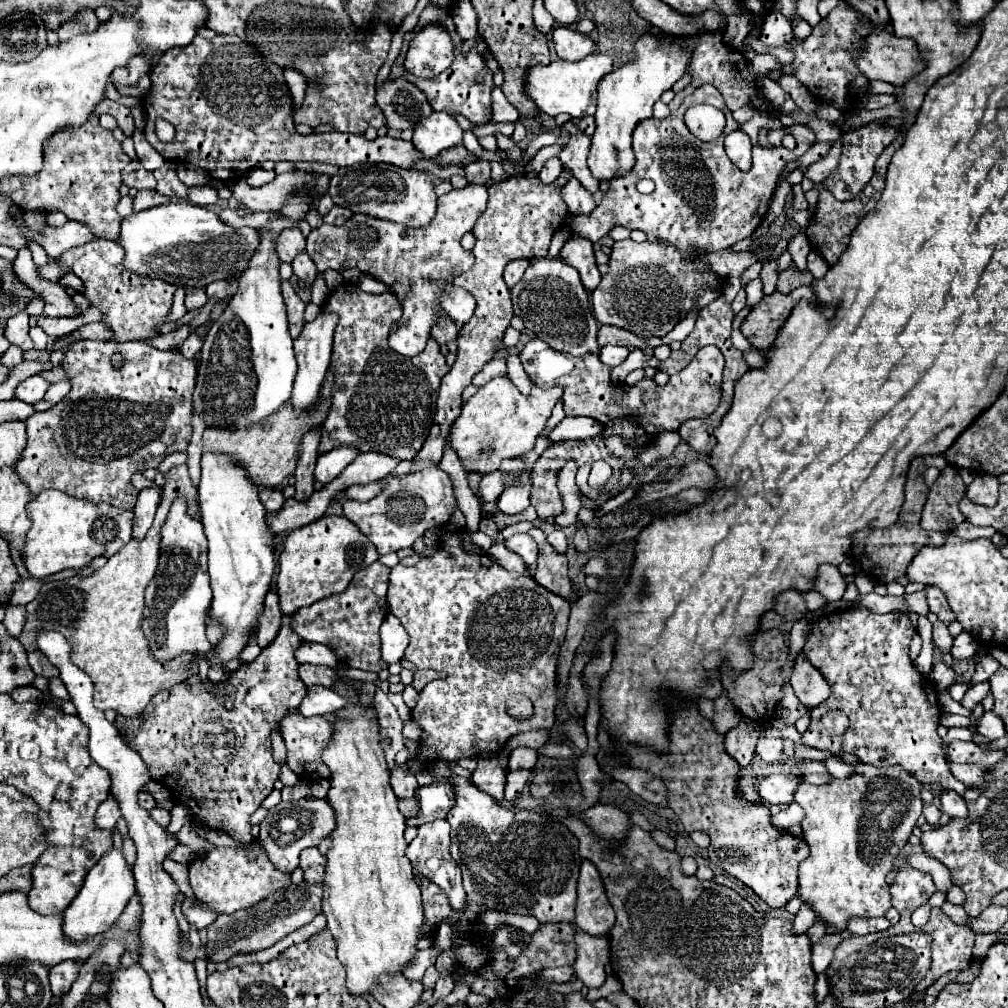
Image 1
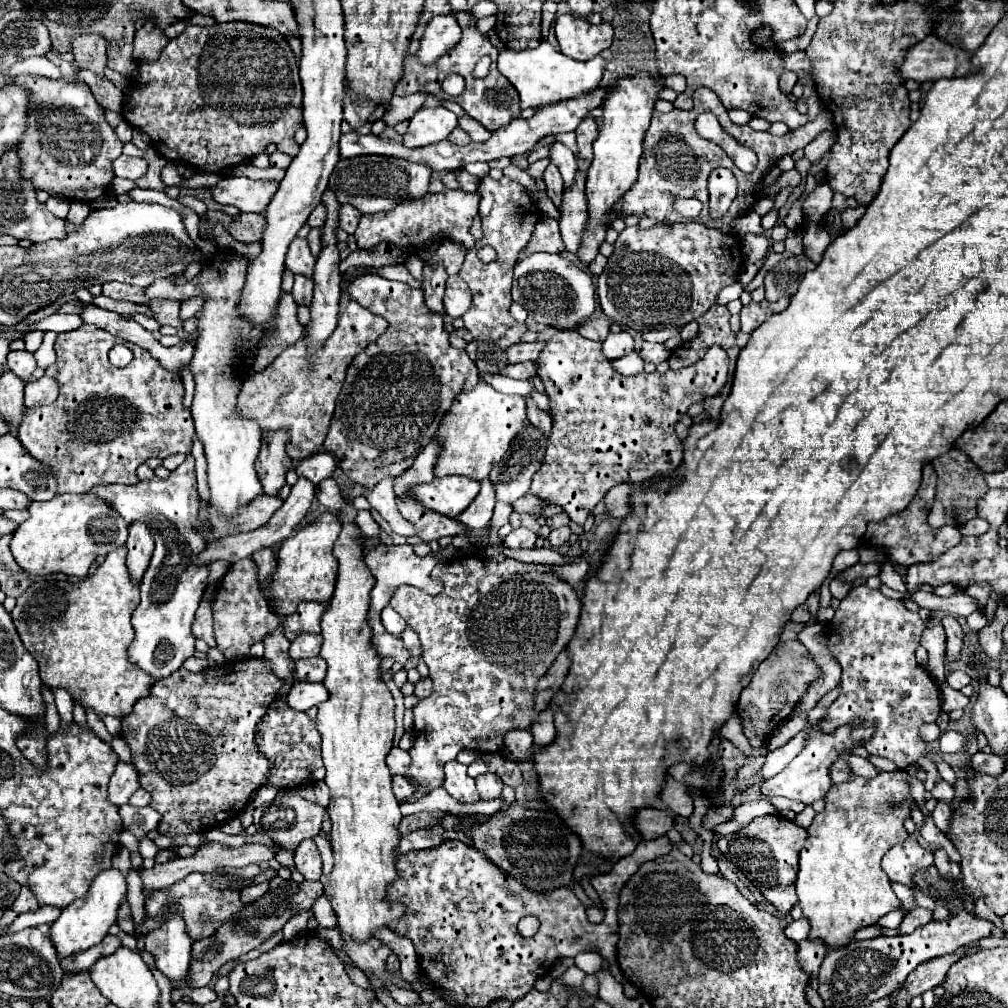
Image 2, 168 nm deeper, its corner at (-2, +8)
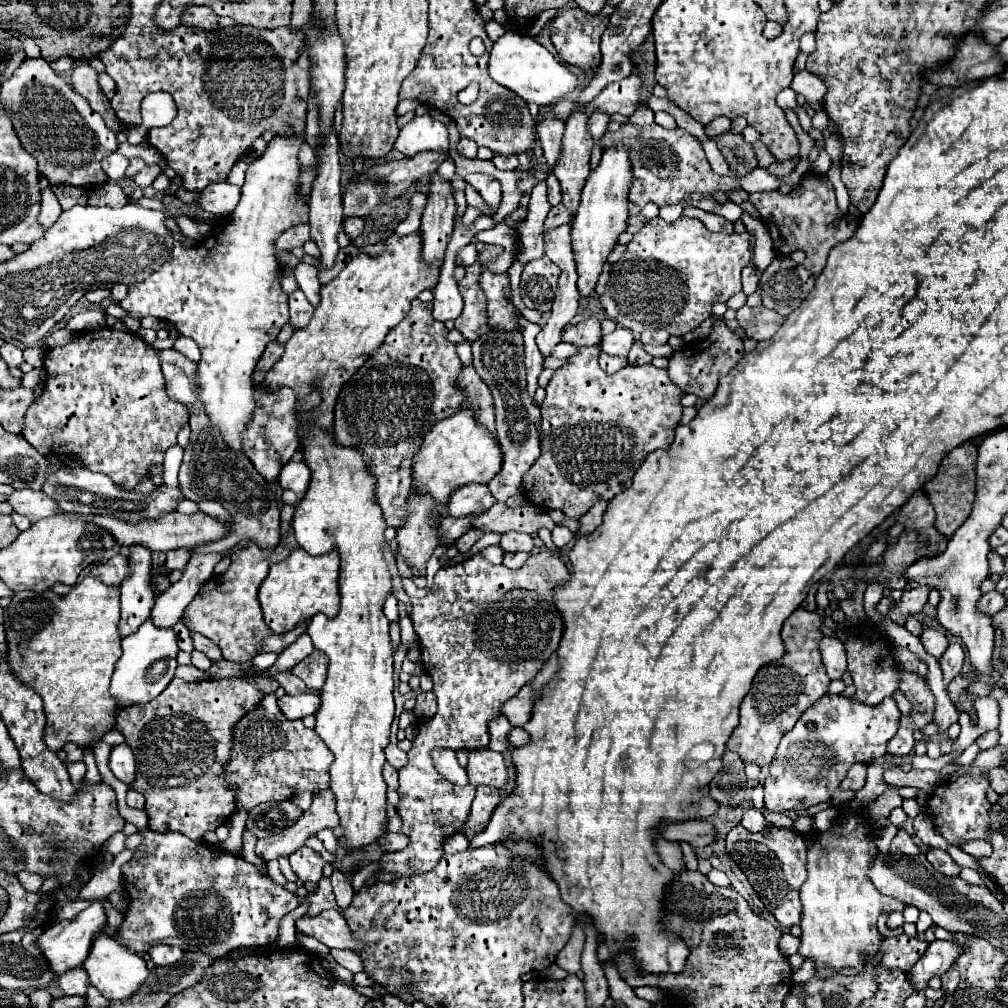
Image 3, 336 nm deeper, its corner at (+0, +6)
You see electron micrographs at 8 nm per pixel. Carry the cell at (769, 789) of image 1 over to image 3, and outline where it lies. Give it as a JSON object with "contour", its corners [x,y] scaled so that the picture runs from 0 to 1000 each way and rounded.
{"contour":[[[816,689],[811,697],[807,697],[795,713],[789,717],[789,721],[777,729],[769,753],[765,757],[765,767],[757,777],[759,783],[759,801],[763,805],[775,807],[779,803],[801,803],[811,797],[820,797],[826,789],[826,785],[836,775],[842,759],[846,757],[860,757],[866,753],[872,753],[878,749],[880,735],[890,727],[892,721],[892,703],[886,693],[878,693],[874,699],[856,699],[852,695],[834,691],[834,689]]]}

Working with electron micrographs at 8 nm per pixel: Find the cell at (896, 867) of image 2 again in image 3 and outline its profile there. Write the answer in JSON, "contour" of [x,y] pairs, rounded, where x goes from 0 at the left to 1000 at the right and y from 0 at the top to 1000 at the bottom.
{"contour":[[[892,822],[892,826],[890,826],[890,828],[888,828],[888,832],[884,834],[884,846],[904,848],[904,850],[908,850],[908,848],[912,848],[912,846],[914,846],[914,842],[906,836],[906,832],[904,832],[904,828],[902,828],[900,824]]]}

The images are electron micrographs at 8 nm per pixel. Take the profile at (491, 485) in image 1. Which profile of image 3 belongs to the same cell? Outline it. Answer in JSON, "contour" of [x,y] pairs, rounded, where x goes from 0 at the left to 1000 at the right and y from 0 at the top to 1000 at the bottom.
{"contour":[[[475,509],[471,511],[465,511],[465,513],[457,513],[457,515],[447,515],[445,511],[438,515],[438,521],[436,521],[436,531],[439,535],[439,541],[447,541],[451,539],[459,529],[463,529],[469,521],[469,515],[473,515]]]}

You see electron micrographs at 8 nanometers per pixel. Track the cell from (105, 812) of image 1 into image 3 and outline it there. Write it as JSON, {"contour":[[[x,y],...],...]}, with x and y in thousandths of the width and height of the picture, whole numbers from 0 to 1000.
{"contour":[[[126,737],[112,741],[110,751],[108,751],[108,761],[118,775],[122,775],[128,781],[132,779],[132,775],[134,775],[134,753],[132,753],[132,747],[130,747]]]}

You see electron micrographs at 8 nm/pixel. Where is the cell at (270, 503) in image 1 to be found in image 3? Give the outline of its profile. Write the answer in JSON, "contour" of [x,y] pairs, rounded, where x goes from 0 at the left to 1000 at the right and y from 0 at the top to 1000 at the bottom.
{"contour":[[[279,386],[275,390],[253,388],[255,404],[251,408],[251,416],[241,430],[241,447],[251,459],[251,463],[265,475],[265,479],[273,479],[277,475],[277,467],[283,459],[289,457],[293,447],[297,445],[297,430],[295,430],[295,414],[293,414],[293,390],[289,386]]]}

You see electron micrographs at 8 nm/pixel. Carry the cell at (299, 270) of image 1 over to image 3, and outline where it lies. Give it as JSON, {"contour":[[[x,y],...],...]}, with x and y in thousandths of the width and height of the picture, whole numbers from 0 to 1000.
{"contour":[[[293,287],[291,291],[287,291],[287,307],[289,307],[289,316],[287,320],[295,326],[303,324],[311,313],[311,303],[305,299],[305,295],[301,293],[301,289]]]}

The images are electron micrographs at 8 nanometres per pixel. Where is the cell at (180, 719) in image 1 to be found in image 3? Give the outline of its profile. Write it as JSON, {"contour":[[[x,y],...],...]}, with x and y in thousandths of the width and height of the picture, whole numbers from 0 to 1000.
{"contour":[[[251,668],[241,672],[203,674],[193,678],[172,672],[168,682],[154,693],[150,693],[150,697],[130,699],[118,705],[116,723],[146,723],[146,729],[138,729],[138,749],[134,749],[136,771],[132,783],[144,789],[144,805],[148,809],[150,824],[174,824],[197,834],[205,824],[213,824],[217,816],[221,818],[225,814],[225,811],[235,801],[235,781],[229,781],[223,771],[223,761],[229,755],[233,715],[245,709],[245,705],[251,705],[259,697],[259,693],[273,688],[275,682],[277,680],[273,674]]]}

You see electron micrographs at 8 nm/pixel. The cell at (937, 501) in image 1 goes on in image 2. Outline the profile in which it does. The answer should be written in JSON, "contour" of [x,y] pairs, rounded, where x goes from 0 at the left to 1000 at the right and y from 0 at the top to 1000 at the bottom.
{"contour":[[[943,445],[936,451],[932,451],[926,457],[926,465],[930,469],[930,489],[928,489],[928,499],[922,509],[922,521],[926,525],[932,525],[936,521],[945,521],[945,523],[955,523],[959,517],[969,513],[969,497],[979,489],[979,477],[977,469],[959,453],[959,449],[951,445]]]}

